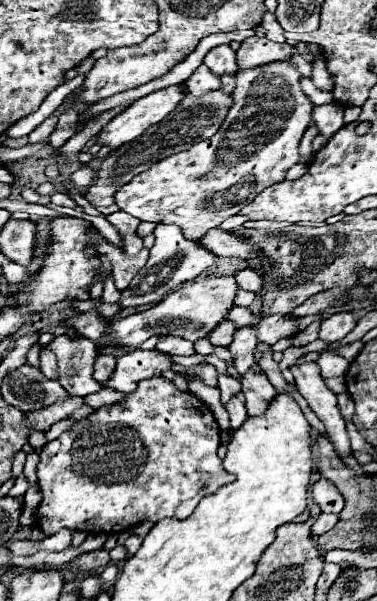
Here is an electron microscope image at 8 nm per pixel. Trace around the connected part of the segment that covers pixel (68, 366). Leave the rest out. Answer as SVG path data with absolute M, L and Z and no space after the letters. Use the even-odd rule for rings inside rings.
M60 335L48 347L58 359L58 381L70 395L86 397L102 387L92 377L92 367L98 357L96 343L86 337L70 339Z

